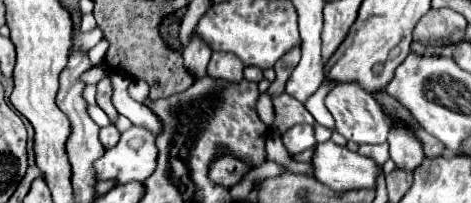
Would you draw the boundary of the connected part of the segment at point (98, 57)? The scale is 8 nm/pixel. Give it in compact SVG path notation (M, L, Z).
M103 38L95 48L91 48L89 50L89 58L91 58L91 63L96 66L99 62L103 62L103 58L105 58L105 52L107 52L107 48L109 48L109 42Z

